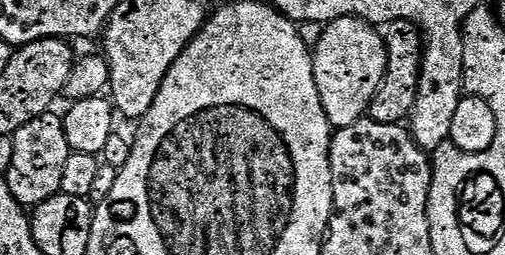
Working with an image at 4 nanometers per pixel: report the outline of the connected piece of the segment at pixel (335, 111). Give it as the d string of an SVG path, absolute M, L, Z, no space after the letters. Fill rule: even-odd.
M338 18L322 27L319 43L313 48L315 63L315 83L325 108L325 116L335 130L349 128L368 113L373 96L383 83L387 71L387 46L383 43L382 33L363 18Z

